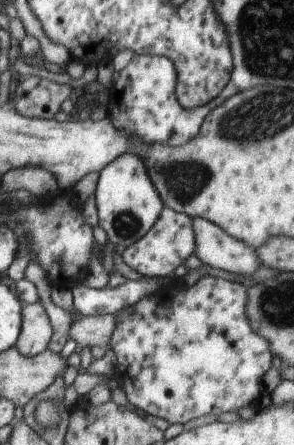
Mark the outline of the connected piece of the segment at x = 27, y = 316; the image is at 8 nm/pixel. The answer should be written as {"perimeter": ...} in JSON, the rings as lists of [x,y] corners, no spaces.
{"perimeter":[[[40,301],[26,303],[22,310],[21,334],[16,348],[26,357],[43,353],[52,338],[52,325]]]}

